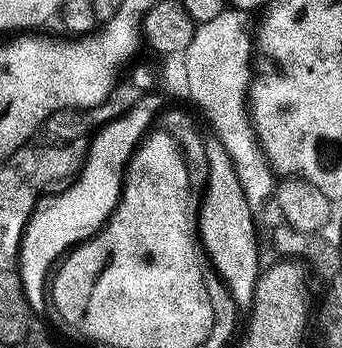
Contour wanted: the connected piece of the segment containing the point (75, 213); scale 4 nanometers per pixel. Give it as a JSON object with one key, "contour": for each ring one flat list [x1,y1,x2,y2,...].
{"contour":[[145,93,129,110,127,107,120,117,113,118,111,122,99,127,75,175,76,183,66,187,65,190,57,189,55,192,45,194,32,209,32,215,24,225,24,235,20,241,18,273,22,280,22,288,26,292,26,300,33,311,40,312,44,302,46,306,46,287,50,282,50,271,57,259,65,252,79,246,81,242,87,242,107,223,112,211,116,209,122,193,126,167,137,146,153,129,158,115,165,109,163,96,156,93]]}

